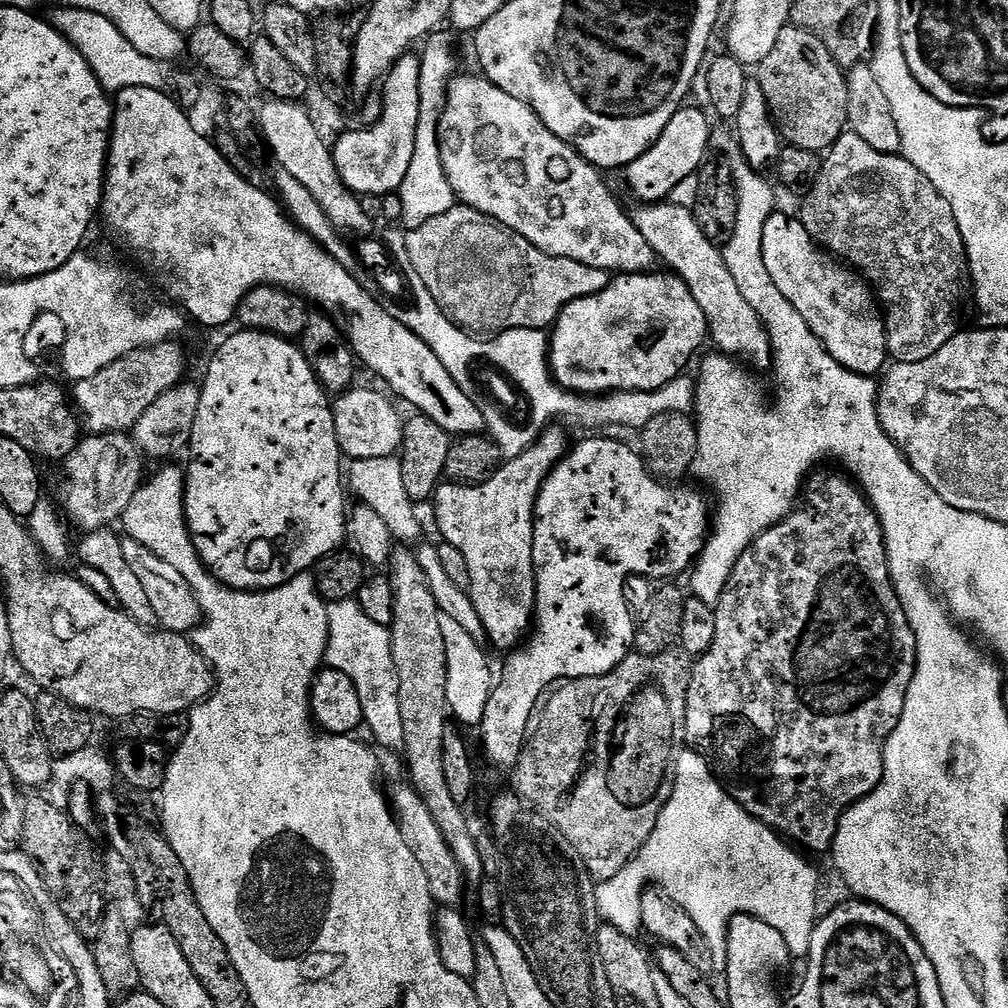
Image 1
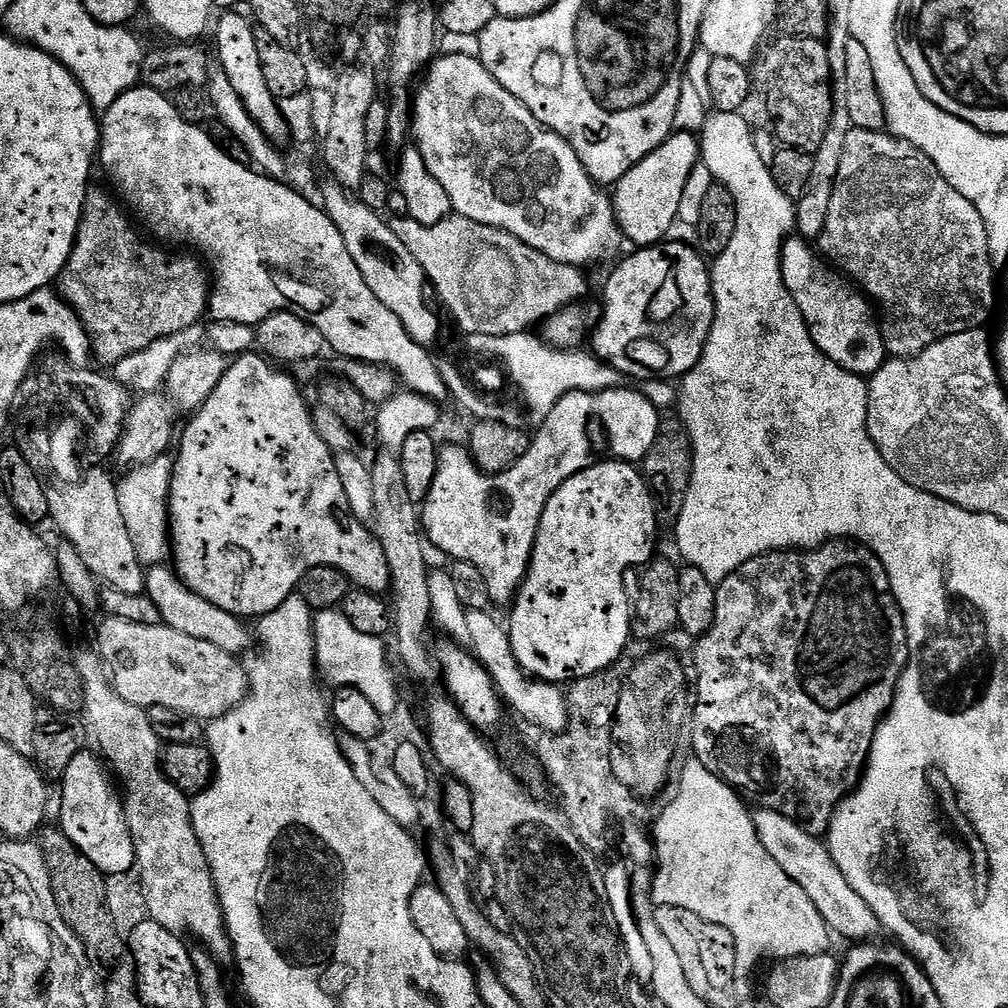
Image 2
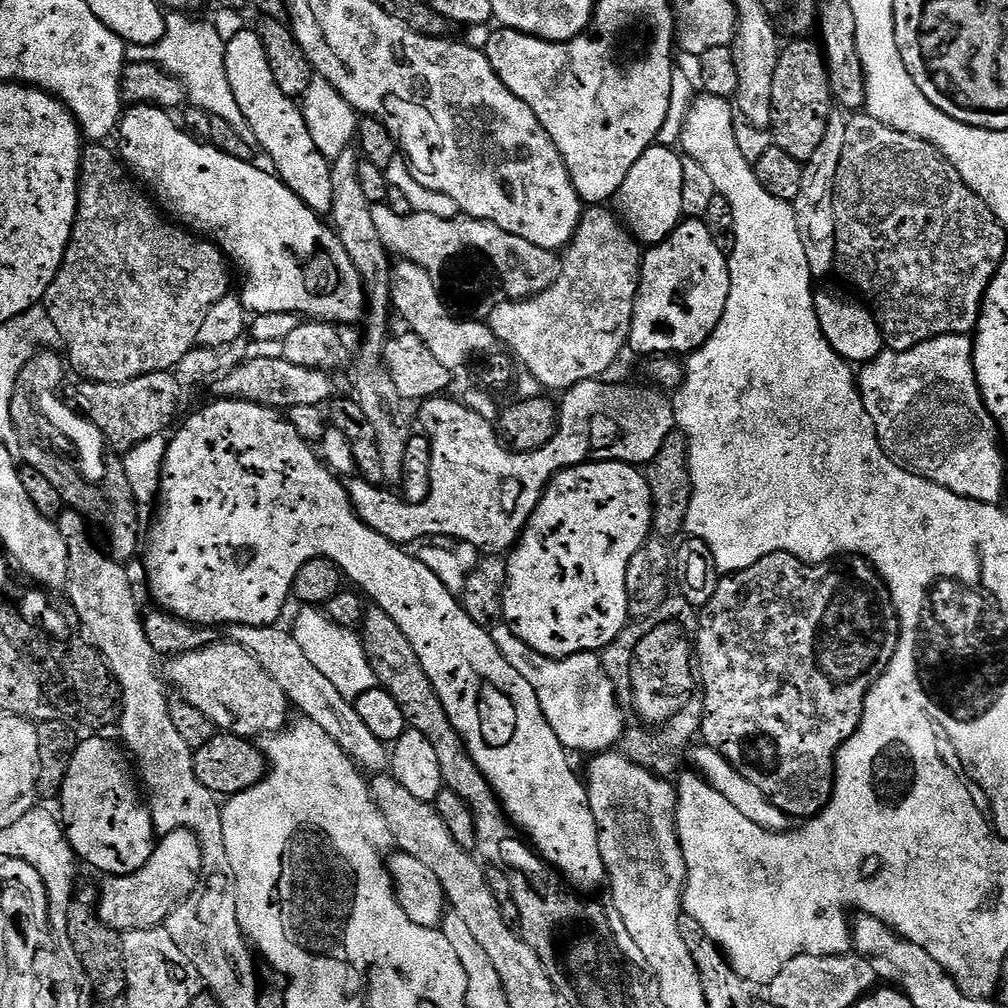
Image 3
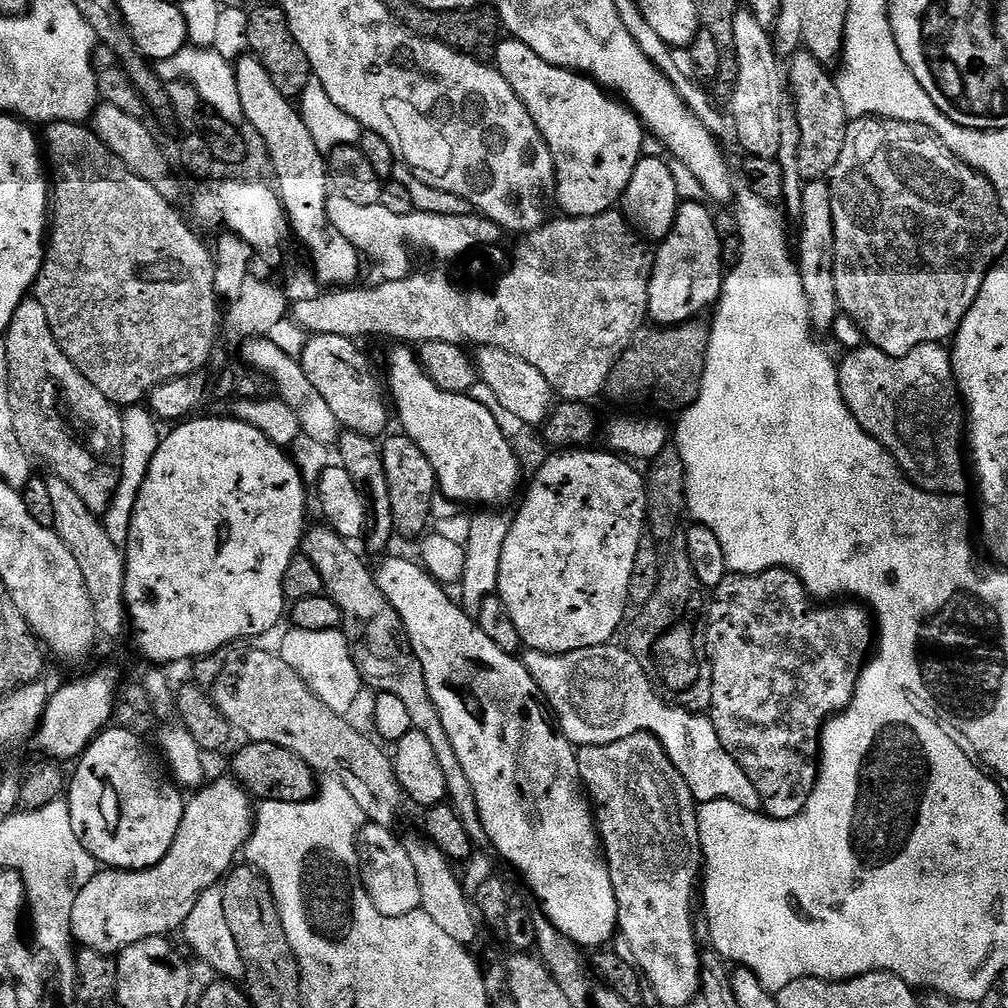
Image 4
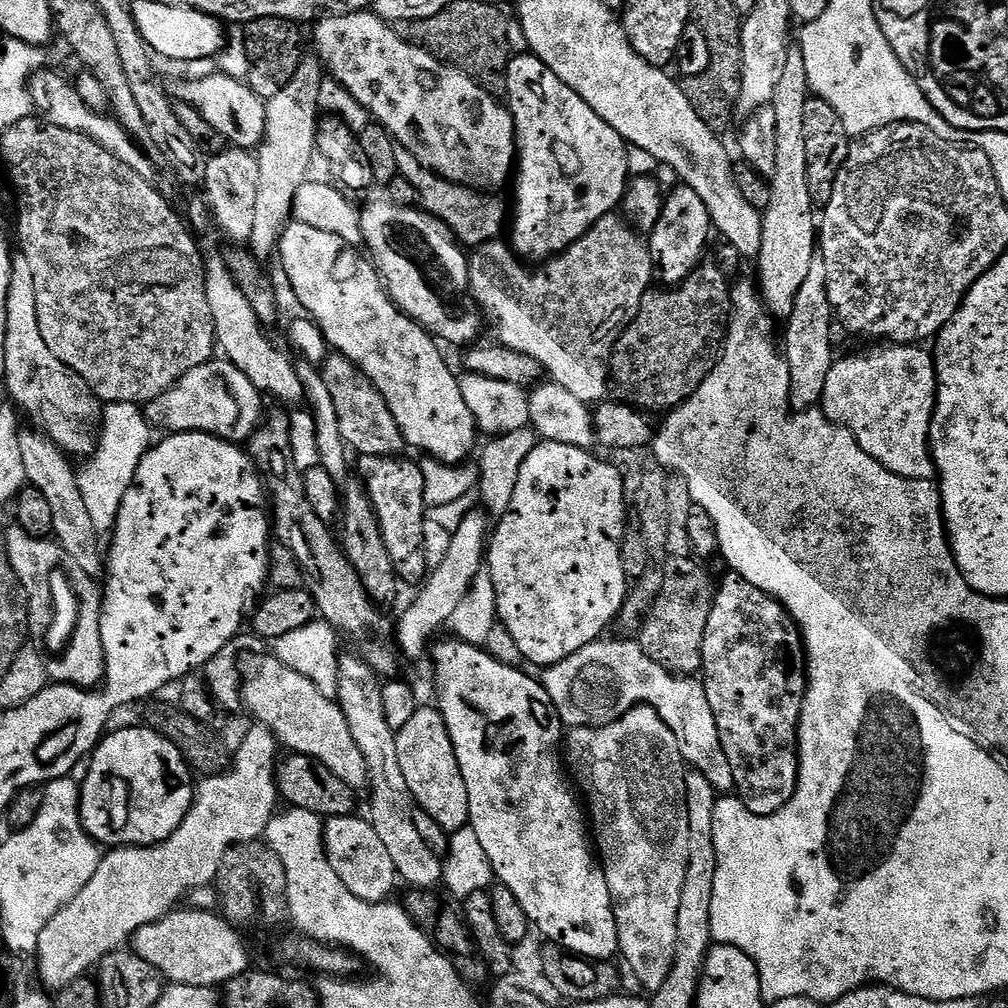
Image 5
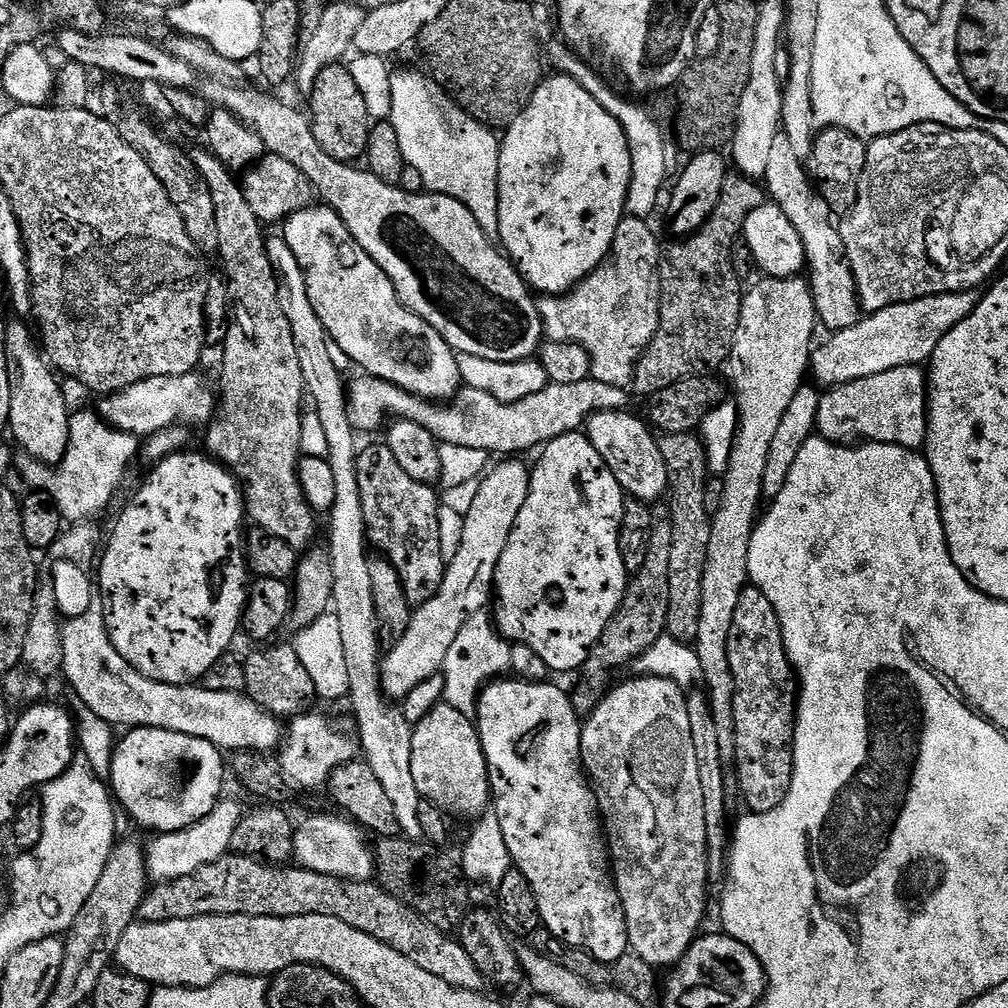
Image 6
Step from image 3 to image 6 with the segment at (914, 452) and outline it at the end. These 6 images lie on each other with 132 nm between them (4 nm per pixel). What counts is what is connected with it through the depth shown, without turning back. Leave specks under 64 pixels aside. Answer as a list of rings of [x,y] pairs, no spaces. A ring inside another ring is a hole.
[[[911,364],[886,370],[886,374],[870,374],[870,378],[855,380],[825,391],[820,398],[816,432],[831,444],[855,445],[857,442],[897,444],[903,448],[920,450],[928,438],[928,377],[923,367]]]

